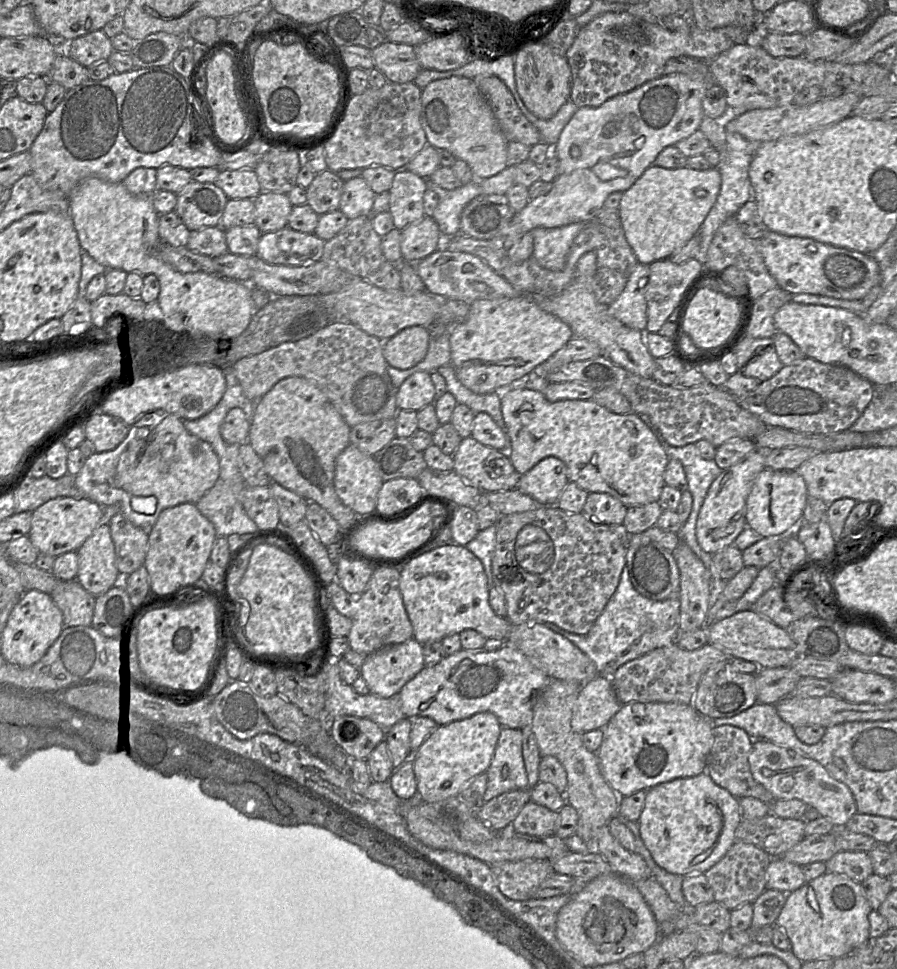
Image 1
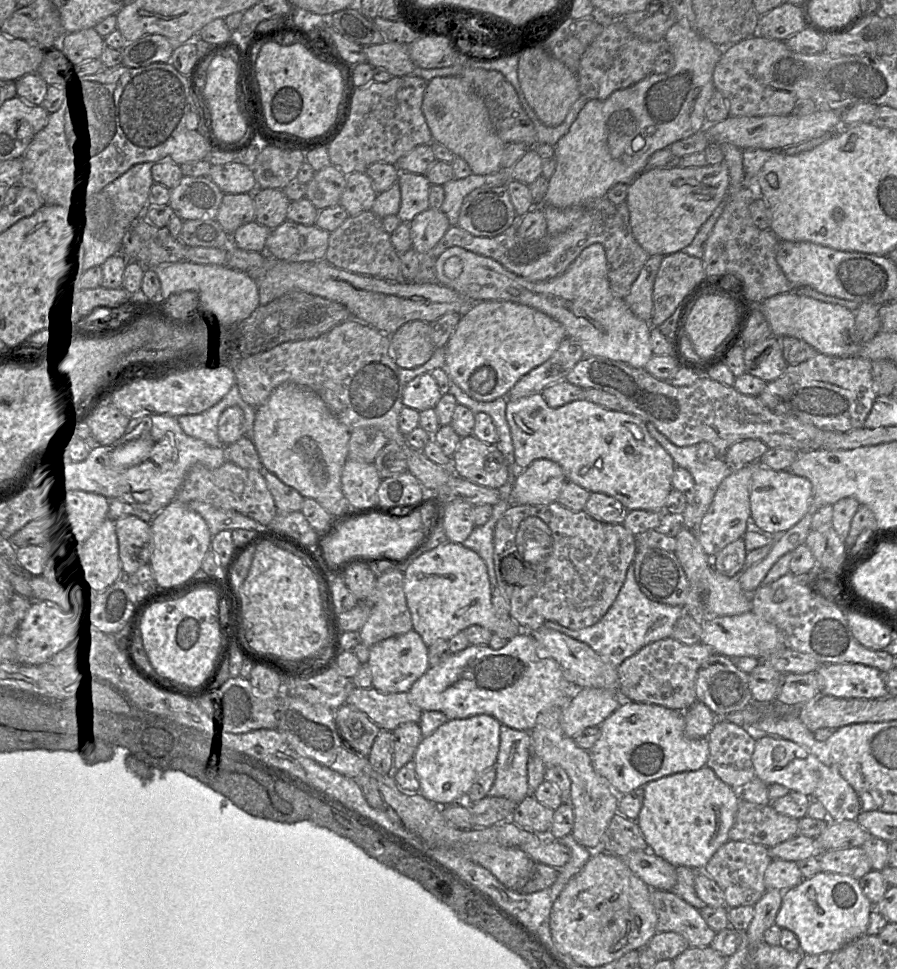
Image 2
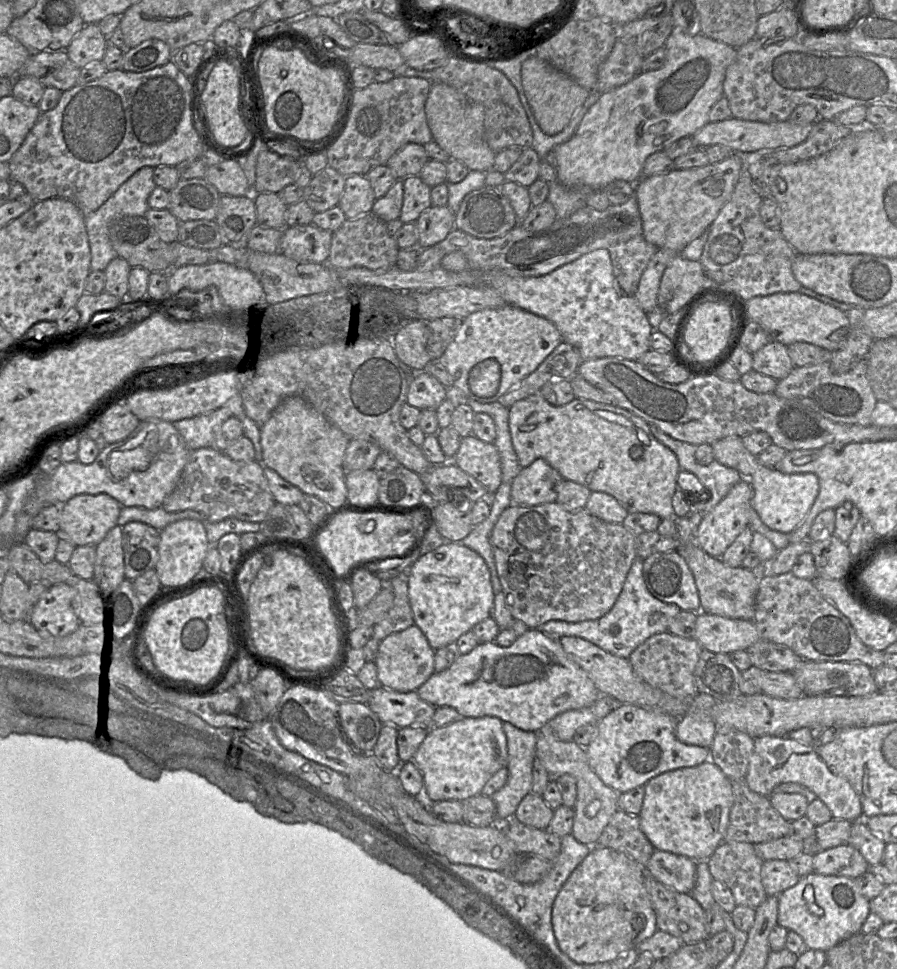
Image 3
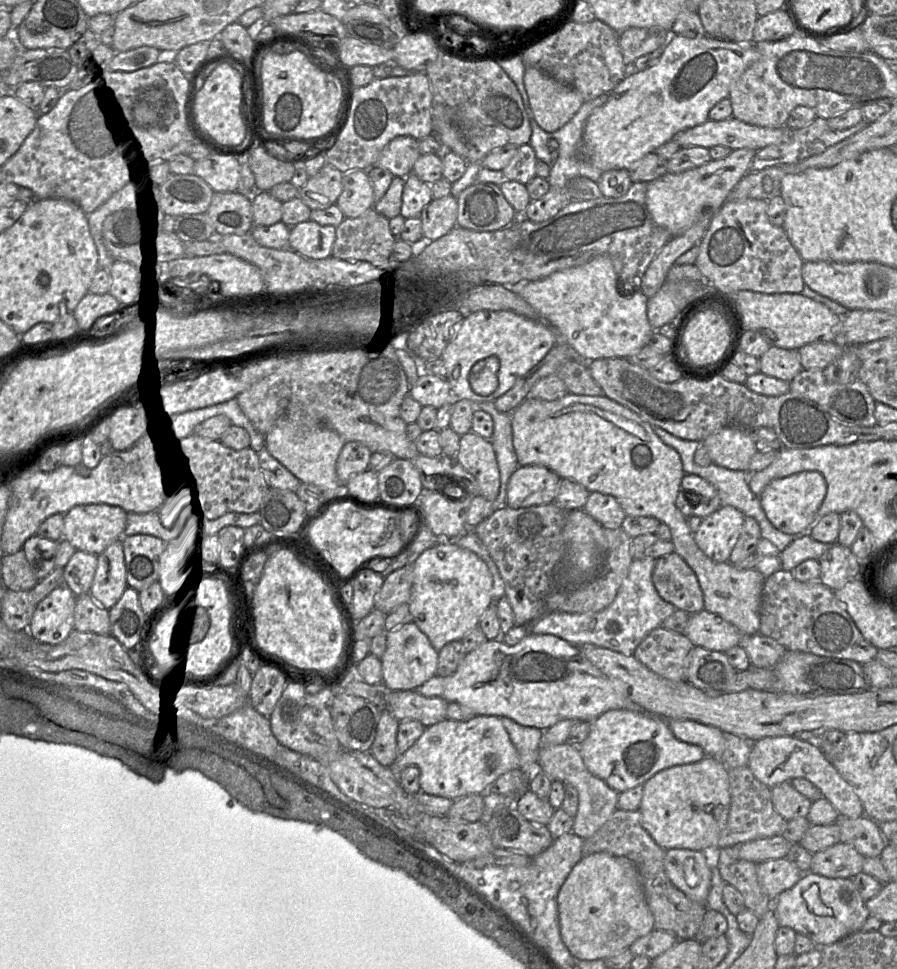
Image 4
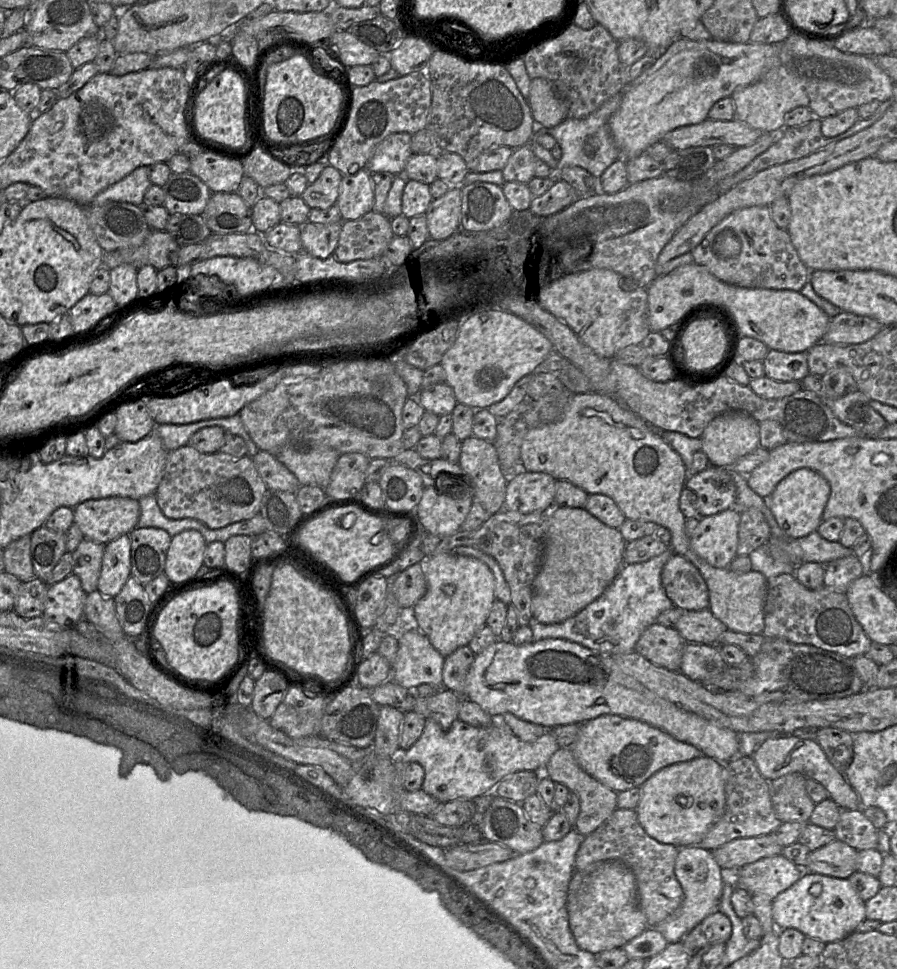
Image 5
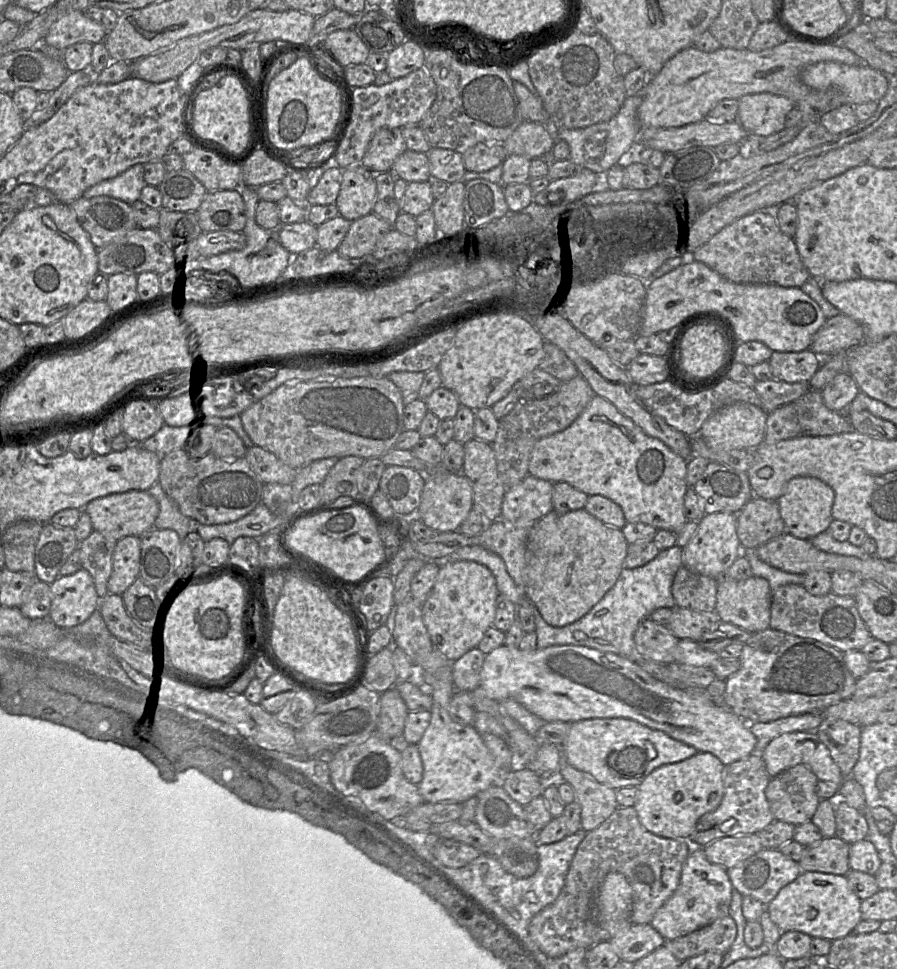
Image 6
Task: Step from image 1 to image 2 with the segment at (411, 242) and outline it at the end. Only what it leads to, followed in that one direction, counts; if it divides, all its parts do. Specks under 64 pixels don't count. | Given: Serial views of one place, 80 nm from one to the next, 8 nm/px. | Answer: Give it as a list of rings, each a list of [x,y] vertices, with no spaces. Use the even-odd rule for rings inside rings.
[[[428,208],[410,223],[412,249],[423,255],[432,249],[451,226],[447,216],[440,210]]]

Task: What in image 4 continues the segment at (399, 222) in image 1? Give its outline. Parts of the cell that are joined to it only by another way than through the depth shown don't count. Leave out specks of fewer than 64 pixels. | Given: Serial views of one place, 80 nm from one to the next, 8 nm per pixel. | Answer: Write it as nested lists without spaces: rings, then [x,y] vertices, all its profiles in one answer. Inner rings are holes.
[[[410,173],[405,177],[401,215],[404,218],[420,217],[422,209],[431,202],[431,186]]]

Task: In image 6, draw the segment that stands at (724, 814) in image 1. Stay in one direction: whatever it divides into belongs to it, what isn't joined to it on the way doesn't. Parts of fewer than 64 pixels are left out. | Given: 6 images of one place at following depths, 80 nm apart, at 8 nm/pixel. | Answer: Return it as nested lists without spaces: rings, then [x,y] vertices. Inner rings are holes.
[[[697,752],[680,762],[653,770],[637,787],[634,809],[641,824],[651,833],[689,841],[699,818],[719,806],[724,794],[724,764],[709,752]]]

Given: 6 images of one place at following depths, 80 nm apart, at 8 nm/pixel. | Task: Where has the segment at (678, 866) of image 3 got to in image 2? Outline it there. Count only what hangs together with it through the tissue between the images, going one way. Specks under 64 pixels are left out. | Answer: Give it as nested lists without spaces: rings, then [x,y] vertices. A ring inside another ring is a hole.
[[[632,851],[619,856],[647,886],[651,889],[671,891],[677,875],[676,867],[649,851]]]

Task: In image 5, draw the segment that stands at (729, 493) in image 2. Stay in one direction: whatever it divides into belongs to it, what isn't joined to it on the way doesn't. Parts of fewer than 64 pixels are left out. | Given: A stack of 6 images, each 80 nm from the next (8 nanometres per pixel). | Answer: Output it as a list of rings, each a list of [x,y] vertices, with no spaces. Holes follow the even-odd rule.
[[[737,508],[701,517],[690,538],[692,551],[715,568],[727,568],[737,556],[739,523]]]

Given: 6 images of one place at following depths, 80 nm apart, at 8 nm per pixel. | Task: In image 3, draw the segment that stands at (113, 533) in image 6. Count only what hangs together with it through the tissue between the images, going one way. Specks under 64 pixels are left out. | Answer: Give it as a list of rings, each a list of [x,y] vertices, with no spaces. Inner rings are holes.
[[[81,494],[60,506],[59,538],[68,538],[76,547],[100,543],[118,524],[122,505],[107,494]]]

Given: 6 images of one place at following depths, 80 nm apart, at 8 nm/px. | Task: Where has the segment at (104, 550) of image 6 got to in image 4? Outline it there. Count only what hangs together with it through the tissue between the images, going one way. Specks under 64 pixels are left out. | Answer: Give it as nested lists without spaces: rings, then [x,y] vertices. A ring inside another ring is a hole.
[[[75,549],[63,567],[63,584],[76,596],[90,591],[97,567],[97,556],[98,554]]]

